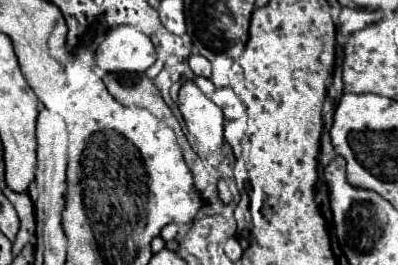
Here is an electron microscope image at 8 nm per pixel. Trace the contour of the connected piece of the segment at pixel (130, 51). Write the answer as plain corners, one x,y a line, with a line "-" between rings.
121,24
103,34
95,56
104,72
143,74
157,60
157,50
147,34
131,24

